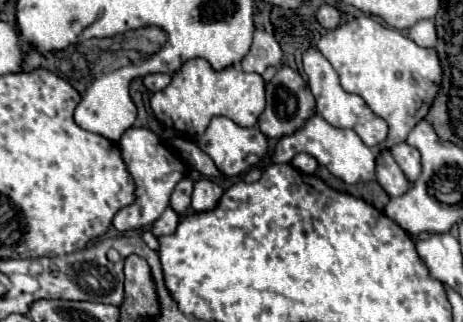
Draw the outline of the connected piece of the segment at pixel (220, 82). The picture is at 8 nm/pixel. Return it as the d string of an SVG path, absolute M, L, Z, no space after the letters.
M205 60L185 62L167 88L159 90L151 98L151 110L171 130L187 136L199 136L207 130L211 118L227 116L241 126L255 126L265 108L265 86L259 74L247 74L229 66L215 72Z

